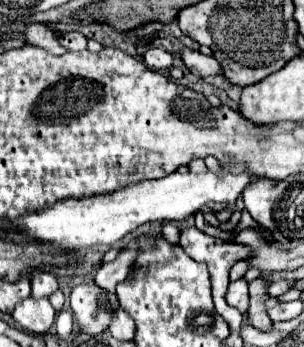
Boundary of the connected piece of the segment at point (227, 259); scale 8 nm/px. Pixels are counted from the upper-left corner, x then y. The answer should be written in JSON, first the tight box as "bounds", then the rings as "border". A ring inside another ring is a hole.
{"bounds":[179,226,253,330],"border":[[[189,226],[189,228],[183,228],[181,234],[179,234],[179,246],[183,248],[183,252],[187,252],[187,256],[191,256],[193,260],[197,262],[205,262],[211,270],[211,280],[213,280],[213,302],[215,302],[215,310],[229,322],[231,330],[239,330],[241,328],[241,322],[243,322],[243,314],[239,314],[235,308],[231,308],[229,304],[225,304],[225,292],[227,292],[227,284],[229,284],[229,270],[235,262],[239,260],[249,260],[253,256],[253,250],[249,250],[247,246],[243,244],[237,244],[237,242],[225,242],[225,240],[219,240],[219,238],[213,238],[213,236],[207,236],[205,232],[201,232],[199,228],[195,226]]]}

